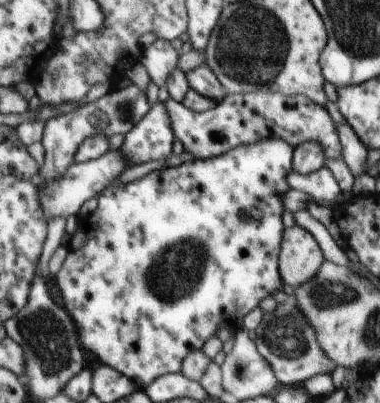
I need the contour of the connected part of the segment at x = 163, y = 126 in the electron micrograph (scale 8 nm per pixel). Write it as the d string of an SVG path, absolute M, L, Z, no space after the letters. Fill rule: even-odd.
M158 101L124 136L119 152L128 166L165 160L172 153L174 138L165 105Z

